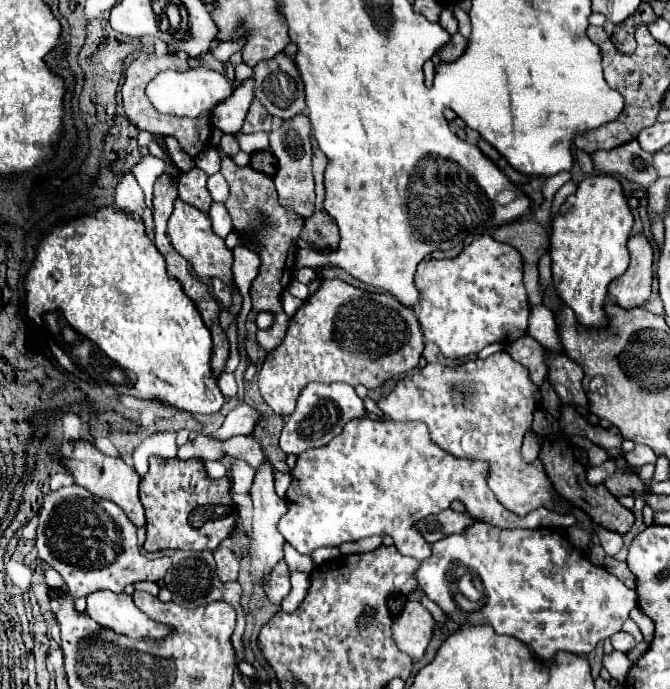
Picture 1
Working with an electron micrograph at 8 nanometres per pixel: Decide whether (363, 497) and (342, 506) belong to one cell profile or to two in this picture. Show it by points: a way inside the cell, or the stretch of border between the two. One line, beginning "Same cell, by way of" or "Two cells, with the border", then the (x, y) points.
Same cell, by way of (365, 504), (345, 509)

